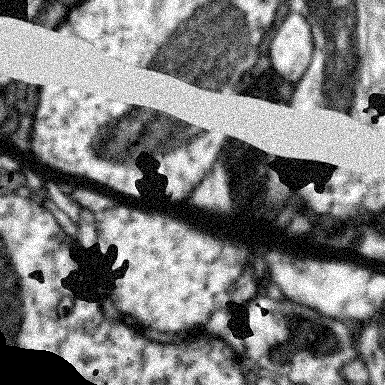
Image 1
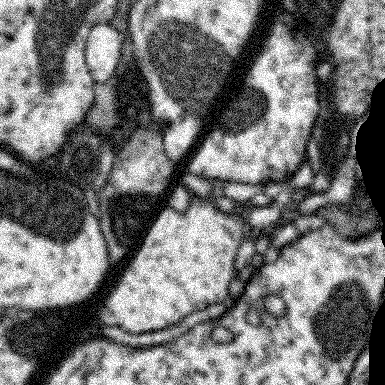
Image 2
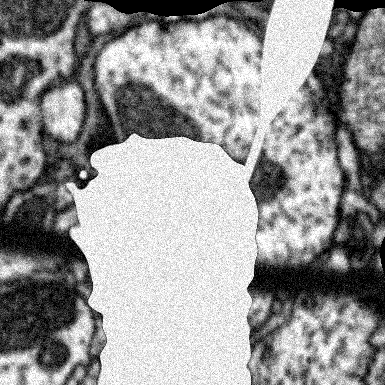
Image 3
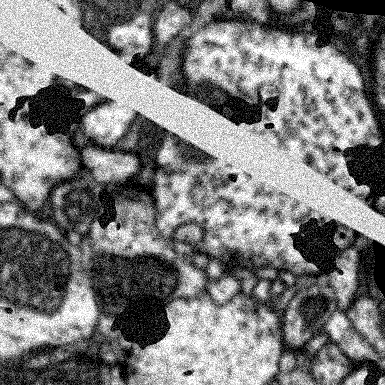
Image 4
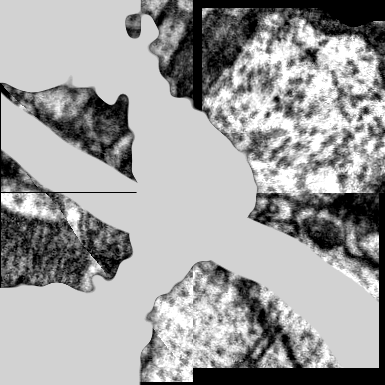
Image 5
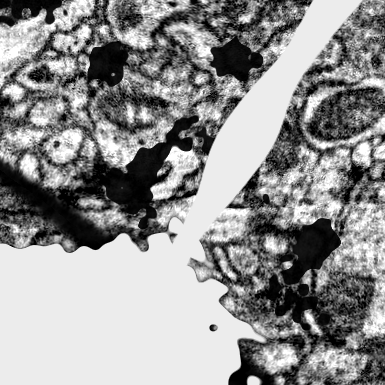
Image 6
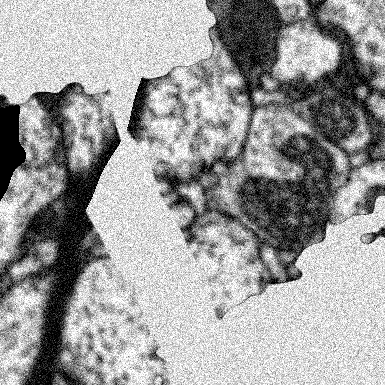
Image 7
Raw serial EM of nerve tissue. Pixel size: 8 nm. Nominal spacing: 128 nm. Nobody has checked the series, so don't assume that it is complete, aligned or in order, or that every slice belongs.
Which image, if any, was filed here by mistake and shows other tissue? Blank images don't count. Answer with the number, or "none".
6

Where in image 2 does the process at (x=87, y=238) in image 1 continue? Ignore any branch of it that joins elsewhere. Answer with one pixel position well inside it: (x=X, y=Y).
(x=264, y=217)

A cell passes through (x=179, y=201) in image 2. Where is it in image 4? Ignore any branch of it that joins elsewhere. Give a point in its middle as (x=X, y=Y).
(x=223, y=291)

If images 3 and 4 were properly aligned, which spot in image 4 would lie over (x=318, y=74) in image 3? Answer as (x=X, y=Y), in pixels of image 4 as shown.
(x=351, y=65)

